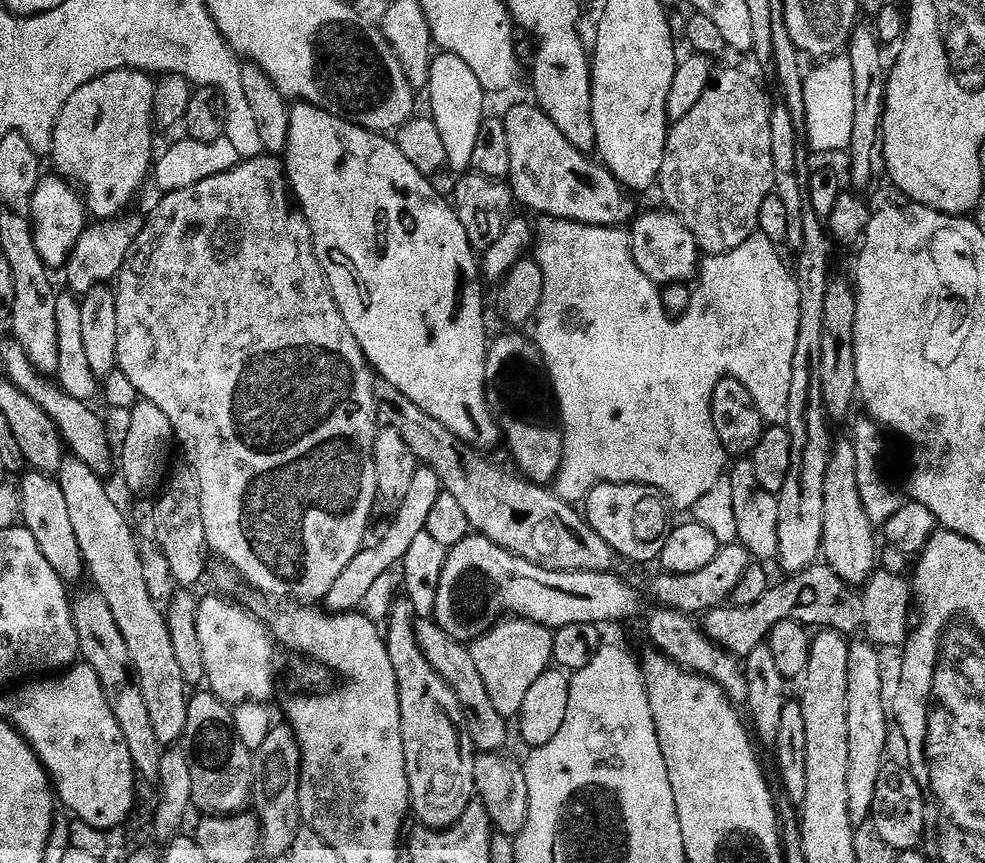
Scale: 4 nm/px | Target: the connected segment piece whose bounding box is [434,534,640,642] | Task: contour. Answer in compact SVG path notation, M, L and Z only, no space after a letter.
M470 534L462 542L458 542L453 548L448 549L448 557L446 558L446 566L442 566L442 578L438 578L438 602L434 602L434 619L438 626L442 626L442 630L446 630L446 634L450 634L450 638L461 642L471 642L477 640L479 636L484 635L497 620L504 617L519 618L522 620L533 620L535 624L541 624L544 628L557 630L562 627L570 626L571 623L588 623L597 626L604 626L607 620L628 620L631 616L636 616L640 612L640 596L623 580L622 577L616 576L615 571L610 572L555 572L554 570L546 570L542 566L538 566L534 562L530 562L521 556L515 556L513 552L507 552L502 546L498 546L494 542L490 542L490 538L479 534Z

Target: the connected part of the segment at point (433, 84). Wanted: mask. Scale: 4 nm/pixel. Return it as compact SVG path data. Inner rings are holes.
M443 51L432 59L426 95L432 110L430 118L438 126L445 143L449 169L457 174L467 173L472 167L479 127L486 119L487 93L475 77L474 70L462 58Z

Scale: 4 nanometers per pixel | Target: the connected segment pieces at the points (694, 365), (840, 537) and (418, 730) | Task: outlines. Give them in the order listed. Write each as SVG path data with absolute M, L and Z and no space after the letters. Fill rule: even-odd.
M544 218L538 224L538 239L534 244L534 259L540 265L542 274L544 275L544 289L540 295L540 304L536 307L536 315L534 317L534 325L536 329L530 332L531 339L536 341L538 350L544 356L544 366L548 369L548 378L550 381L551 391L554 393L555 399L558 401L558 415L560 423L564 429L564 457L560 462L560 472L554 481L554 491L560 500L565 500L566 503L573 506L579 505L581 502L588 499L590 490L594 490L599 484L649 484L651 488L655 488L665 501L673 509L684 508L691 510L694 502L698 502L698 498L702 498L702 494L706 494L713 488L717 482L725 475L726 464L724 468L724 460L726 461L726 453L722 442L718 442L718 434L714 430L714 422L712 421L712 395L714 394L714 386L718 386L720 380L724 380L729 376L738 382L742 382L742 386L746 386L746 390L750 390L750 394L754 398L754 402L758 406L758 410L764 416L765 425L785 425L787 422L787 412L789 411L789 395L790 395L790 380L793 377L793 359L794 350L797 349L798 326L799 326L799 292L798 282L795 275L784 265L784 260L780 257L777 241L766 238L766 234L757 231L750 238L746 238L746 242L742 242L742 246L738 246L734 250L730 250L726 254L718 254L717 256L705 255L698 269L698 281L700 285L695 285L692 293L692 301L690 302L690 310L686 310L686 314L682 314L679 318L669 316L668 311L662 306L662 298L660 297L661 289L654 283L650 282L650 278L646 278L646 274L642 274L642 270L638 270L638 262L634 262L632 257L632 242L627 231L620 228L603 228L602 226L590 226L589 224L575 224L569 220L553 220Z
M851 439L835 441L828 457L825 474L824 539L822 556L828 567L847 584L863 586L878 568L878 547L870 518L862 510L858 494L858 478L854 467L854 446Z
M408 598L397 599L392 606L392 613L386 621L386 639L390 666L394 666L394 678L398 678L398 702L402 710L402 738L406 754L406 774L408 775L408 794L410 808L425 828L450 828L466 814L468 807L474 803L476 783L474 782L474 762L477 751L472 746L468 733L465 709L460 706L460 699L454 690L440 677L438 670L426 662L422 646L418 646L416 637L417 617L412 611L412 601Z

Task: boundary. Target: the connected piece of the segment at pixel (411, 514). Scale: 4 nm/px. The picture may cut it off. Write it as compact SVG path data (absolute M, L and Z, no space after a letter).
M423 466L417 467L406 498L395 508L393 516L396 517L393 518L392 525L385 530L384 537L377 544L369 543L361 548L358 554L354 554L354 558L350 558L346 570L342 570L342 574L338 574L334 586L330 586L330 590L322 601L323 607L327 611L333 614L354 612L363 605L366 593L374 586L374 582L385 579L389 575L388 571L395 564L397 567L404 561L406 550L410 550L414 538L418 538L418 534L425 532L426 518L430 518L430 510L433 509L434 502L438 502L441 491L438 474L434 474L434 470Z

